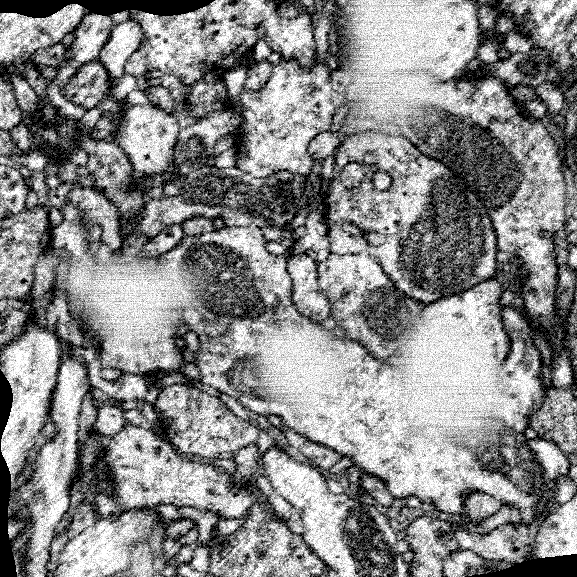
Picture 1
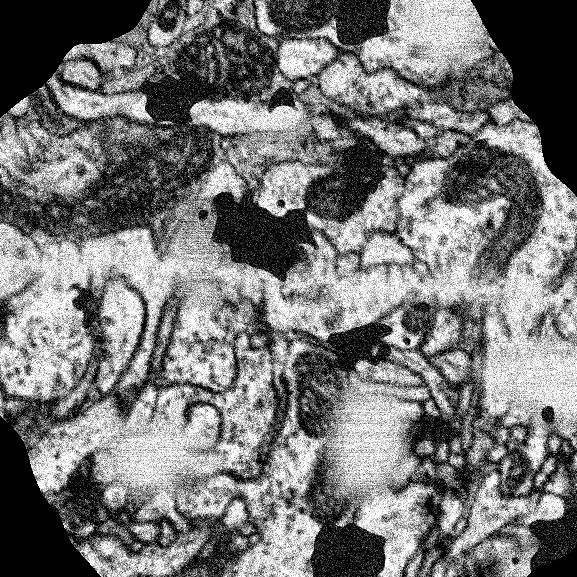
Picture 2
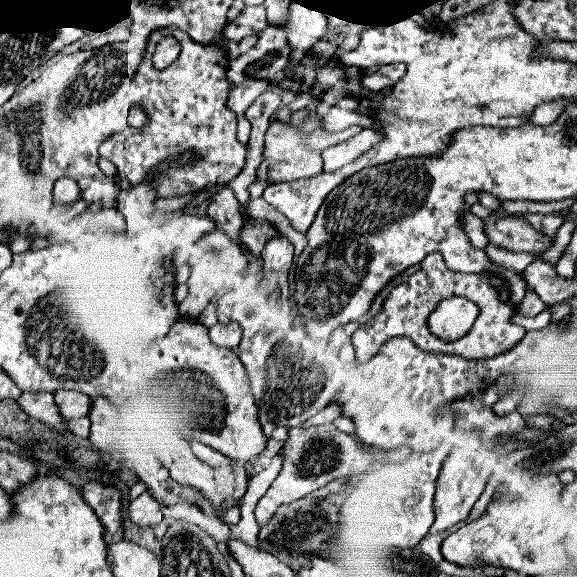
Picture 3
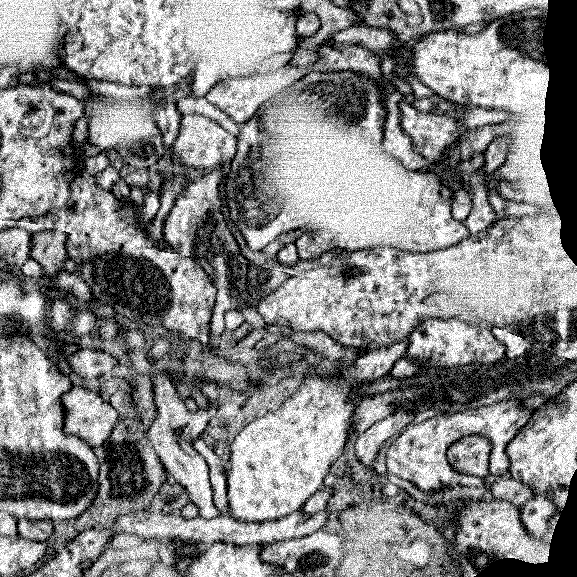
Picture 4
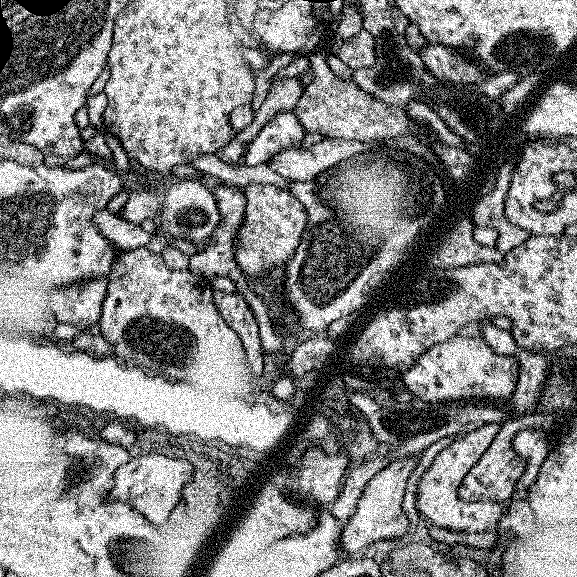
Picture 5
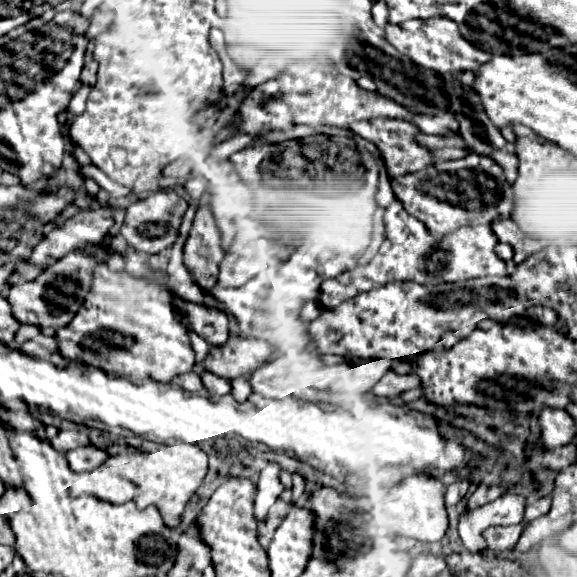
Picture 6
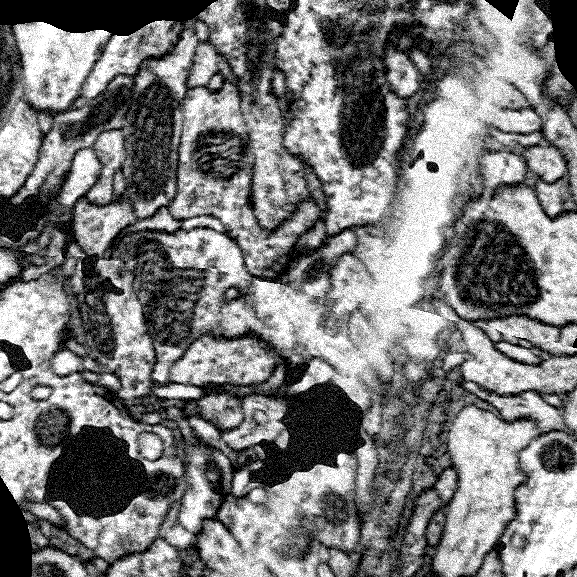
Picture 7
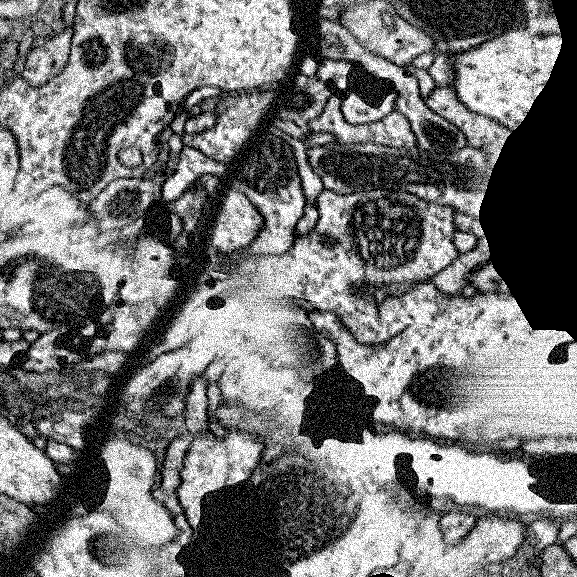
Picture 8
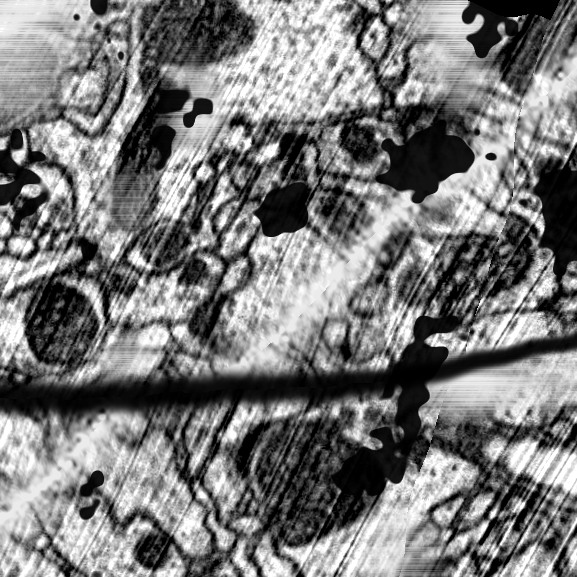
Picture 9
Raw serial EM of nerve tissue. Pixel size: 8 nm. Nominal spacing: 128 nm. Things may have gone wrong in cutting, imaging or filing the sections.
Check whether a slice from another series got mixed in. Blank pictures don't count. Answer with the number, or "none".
1

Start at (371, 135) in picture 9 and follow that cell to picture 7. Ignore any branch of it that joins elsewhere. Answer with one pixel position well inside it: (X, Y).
(95, 225)

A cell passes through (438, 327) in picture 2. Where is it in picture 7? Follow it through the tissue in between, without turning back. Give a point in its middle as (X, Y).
(221, 551)

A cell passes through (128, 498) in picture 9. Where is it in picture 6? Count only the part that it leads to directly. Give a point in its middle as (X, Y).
(165, 475)

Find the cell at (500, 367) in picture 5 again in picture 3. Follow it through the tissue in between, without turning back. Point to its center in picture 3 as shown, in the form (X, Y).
(470, 416)

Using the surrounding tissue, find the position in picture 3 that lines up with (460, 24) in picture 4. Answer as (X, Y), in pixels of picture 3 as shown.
(513, 120)

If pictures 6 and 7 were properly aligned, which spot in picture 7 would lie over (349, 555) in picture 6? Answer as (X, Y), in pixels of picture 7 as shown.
(519, 265)

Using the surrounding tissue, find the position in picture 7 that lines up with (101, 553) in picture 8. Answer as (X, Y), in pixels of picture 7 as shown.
(566, 457)

